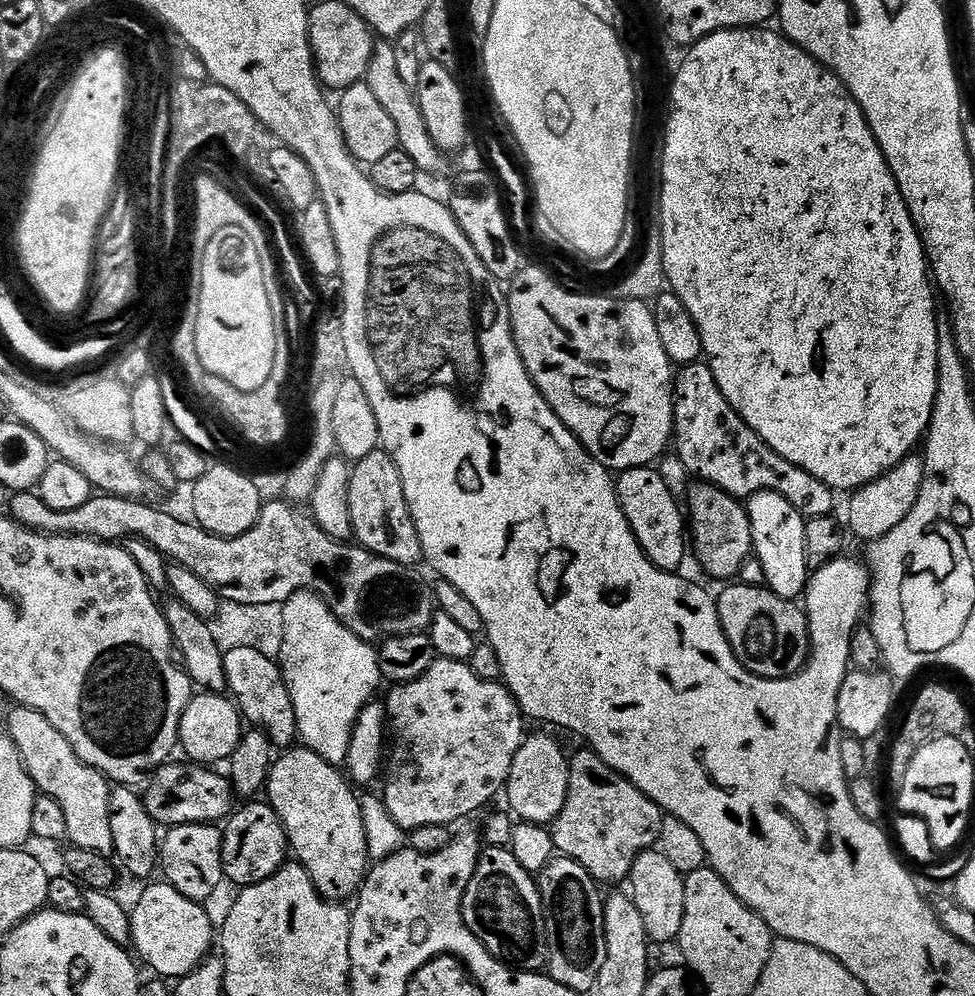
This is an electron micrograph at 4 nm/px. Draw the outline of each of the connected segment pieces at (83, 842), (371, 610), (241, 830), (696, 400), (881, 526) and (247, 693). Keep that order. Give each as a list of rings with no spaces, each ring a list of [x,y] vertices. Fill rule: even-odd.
[[[23,706],[13,707],[13,712],[6,716],[8,731],[12,733],[12,741],[20,751],[22,762],[36,783],[37,789],[45,796],[53,796],[66,810],[66,830],[68,840],[75,847],[111,853],[114,849],[114,834],[110,834],[110,781],[103,772],[91,768],[78,754],[74,754],[74,746],[66,742],[64,735],[38,710]]]
[[[29,490],[26,492],[15,493],[10,500],[10,515],[13,520],[17,520],[20,524],[25,524],[27,528],[33,528],[35,532],[46,532],[49,534],[59,534],[62,536],[93,536],[95,540],[107,540],[109,542],[120,542],[123,541],[123,536],[128,536],[127,538],[137,538],[140,540],[145,540],[154,546],[154,548],[161,552],[161,554],[167,558],[169,561],[181,564],[188,567],[191,571],[204,579],[210,587],[216,589],[221,597],[225,601],[233,600],[238,603],[276,603],[283,605],[286,603],[292,595],[296,592],[303,592],[305,590],[309,592],[315,592],[317,596],[322,597],[329,606],[332,608],[333,614],[338,617],[348,629],[356,633],[357,636],[362,640],[369,642],[379,641],[381,638],[387,638],[389,636],[402,636],[405,632],[424,632],[428,627],[431,626],[432,620],[436,617],[438,611],[438,601],[434,595],[433,585],[427,584],[422,577],[416,573],[416,570],[400,570],[398,571],[397,565],[388,563],[387,560],[382,559],[380,556],[373,556],[371,552],[367,552],[365,548],[359,546],[353,547],[353,552],[348,552],[344,556],[344,552],[341,545],[335,540],[330,533],[327,532],[319,523],[316,521],[315,516],[309,514],[307,511],[304,512],[303,507],[297,506],[293,501],[287,498],[281,498],[281,500],[272,500],[263,505],[260,509],[260,517],[258,522],[254,522],[254,526],[250,530],[246,530],[246,534],[241,536],[219,536],[213,532],[208,532],[205,528],[200,527],[199,524],[195,522],[189,522],[187,524],[184,520],[179,520],[172,512],[163,512],[160,508],[155,508],[152,504],[143,504],[145,501],[140,498],[129,498],[127,496],[109,496],[107,494],[94,494],[86,502],[86,506],[78,506],[78,510],[62,510],[61,512],[55,512],[50,510],[50,506],[46,506],[46,502],[42,502],[42,498],[35,491]]]
[[[248,802],[245,808],[237,807],[222,828],[222,866],[225,877],[236,886],[257,884],[270,878],[290,856],[288,835],[284,823],[267,802]]]
[[[711,363],[685,364],[681,372],[674,452],[686,462],[697,481],[714,484],[741,502],[756,492],[781,492],[805,518],[833,515],[832,485],[782,458],[740,417],[718,386]]]
[[[920,454],[907,456],[904,460],[897,460],[893,468],[888,469],[886,474],[882,474],[878,479],[872,480],[869,484],[864,484],[861,488],[855,489],[851,493],[852,499],[852,517],[847,517],[846,524],[850,529],[851,535],[856,536],[863,542],[871,542],[890,534],[910,510],[914,510],[914,502],[918,502],[918,494],[922,490],[922,478],[924,477],[924,457]]]
[[[239,646],[224,653],[224,669],[228,678],[227,691],[240,707],[245,721],[267,733],[277,749],[284,750],[295,745],[298,733],[294,702],[290,698],[290,690],[280,672],[279,663],[256,648]]]

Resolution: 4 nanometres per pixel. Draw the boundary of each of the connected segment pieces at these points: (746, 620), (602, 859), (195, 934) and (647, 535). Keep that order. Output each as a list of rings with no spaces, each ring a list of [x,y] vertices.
[[[732,582],[725,588],[728,589],[718,596],[720,621],[736,657],[744,661],[744,667],[771,680],[799,672],[807,664],[812,646],[807,611],[801,605],[799,608],[799,603],[774,594],[767,586]]]
[[[591,750],[572,752],[570,763],[570,790],[566,798],[566,806],[562,806],[562,814],[550,825],[552,841],[560,856],[569,856],[577,860],[601,885],[616,886],[619,880],[627,881],[632,875],[632,867],[643,852],[655,849],[660,839],[660,831],[664,825],[665,813],[654,801],[630,783],[620,772],[614,769]]]
[[[167,882],[152,884],[136,900],[136,905],[131,905],[132,918],[132,943],[135,955],[141,961],[145,960],[153,968],[155,975],[160,978],[179,978],[190,974],[199,964],[208,959],[214,948],[214,928],[212,932],[212,920],[203,903],[199,900],[186,898],[176,887]]]
[[[652,466],[628,468],[615,477],[615,482],[622,510],[644,553],[659,568],[679,573],[684,564],[684,555],[687,552],[689,555],[690,544],[686,539],[686,516],[678,496],[671,492],[662,474]]]

